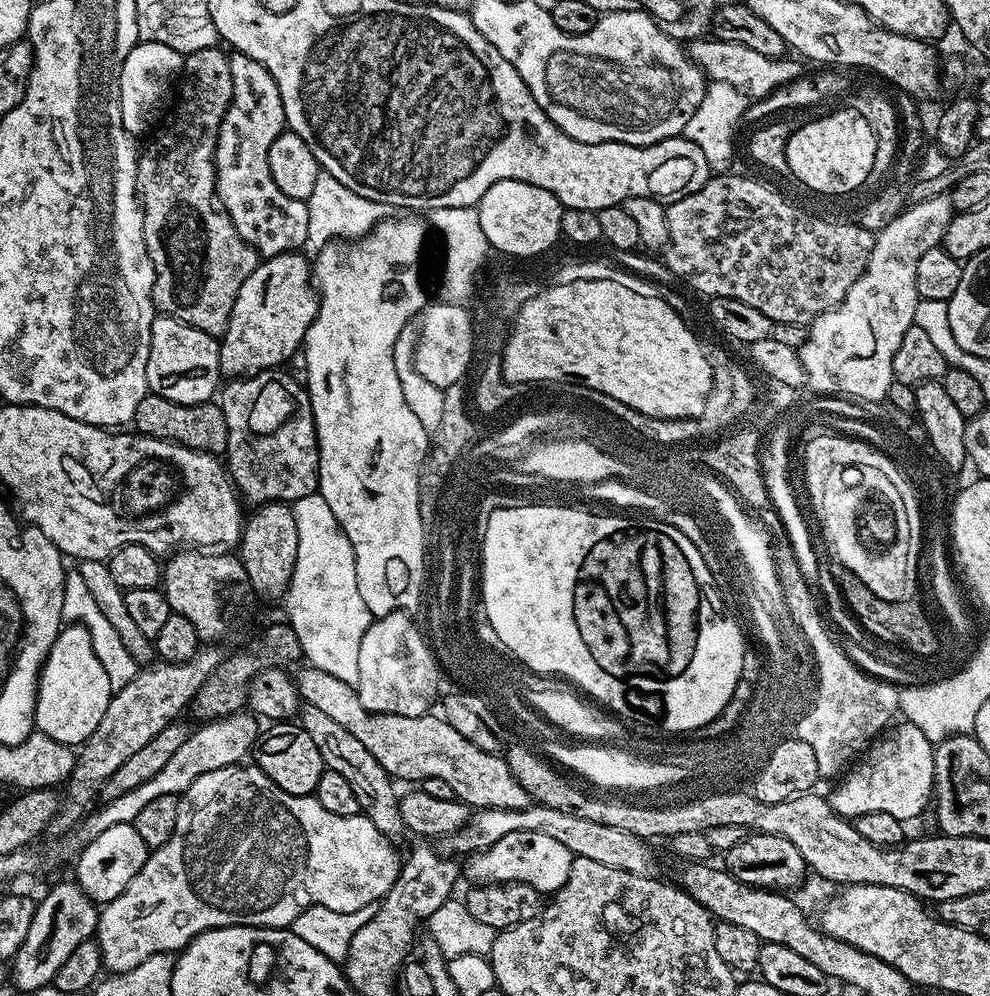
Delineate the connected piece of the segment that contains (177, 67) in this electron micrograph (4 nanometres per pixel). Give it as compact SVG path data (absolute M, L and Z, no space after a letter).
M156 41L137 42L126 62L122 62L120 75L120 105L122 106L122 126L133 138L140 138L143 132L153 131L152 123L160 116L168 95L173 95L184 70L184 56L170 46Z

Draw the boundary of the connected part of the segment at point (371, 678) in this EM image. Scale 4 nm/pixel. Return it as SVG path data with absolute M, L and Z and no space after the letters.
M403 616L388 617L375 628L368 628L362 634L362 646L358 646L358 682L356 693L367 712L385 712L403 716L423 716L434 700L431 690L414 690L408 686L406 670L406 620Z

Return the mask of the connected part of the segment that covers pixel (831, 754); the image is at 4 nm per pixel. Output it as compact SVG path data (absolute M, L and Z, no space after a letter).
M840 644L826 650L816 648L816 660L820 660L820 700L796 735L814 750L818 770L824 778L839 777L893 723L892 715L896 716L900 707L900 693L889 681L868 675L844 652Z

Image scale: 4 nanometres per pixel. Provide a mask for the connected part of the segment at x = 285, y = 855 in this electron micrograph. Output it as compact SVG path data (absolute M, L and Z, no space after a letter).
M231 764L222 770L210 770L210 774L202 774L202 778L198 778L190 785L179 797L176 806L178 822L174 826L174 834L170 834L170 842L155 849L142 866L142 870L138 870L138 874L134 874L130 886L126 886L126 890L122 890L122 894L118 894L118 898L114 898L109 904L103 905L99 909L100 920L96 923L94 939L102 950L104 968L109 973L134 970L134 966L146 962L146 958L159 952L179 953L181 948L186 947L194 937L202 934L207 928L221 928L235 924L258 926L259 928L287 928L292 925L294 918L298 918L298 914L302 914L302 910L309 908L311 904L326 906L326 910L338 910L339 912L362 910L362 906L370 906L383 900L394 886L396 879L400 877L402 856L396 853L396 844L380 833L368 816L361 814L350 817L342 814L330 814L330 810L325 810L322 802L318 802L315 795L286 794L286 790L274 786L274 782L270 782L270 778L266 778L266 774L262 774L260 768L244 767L240 764Z

